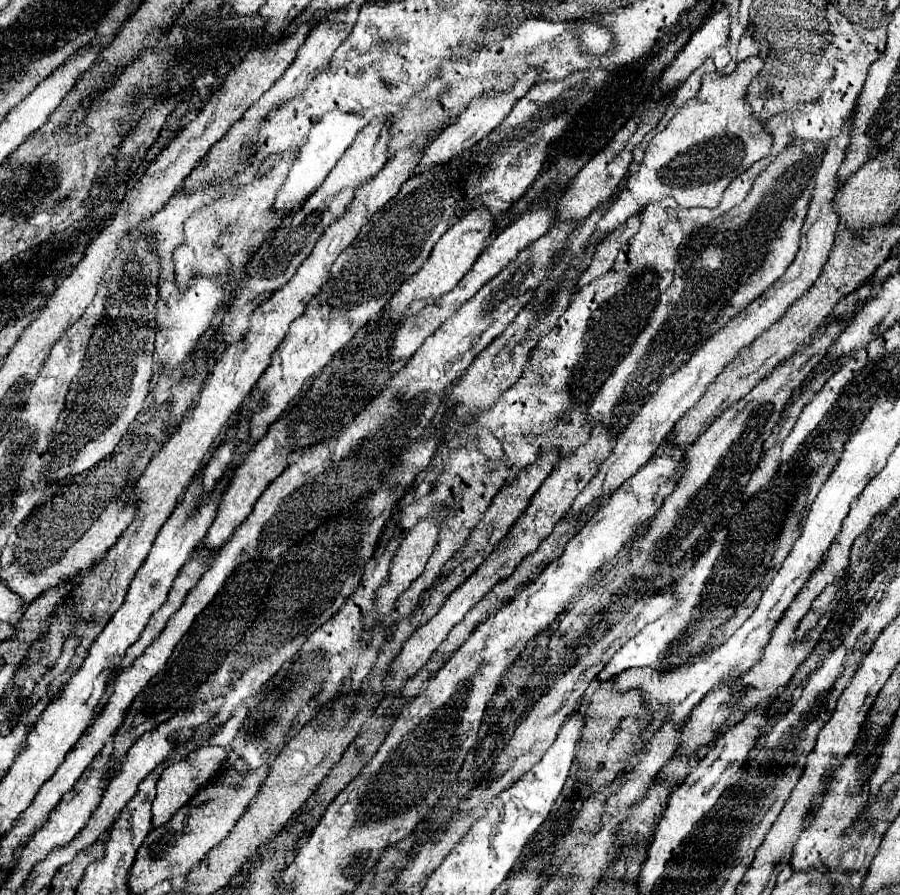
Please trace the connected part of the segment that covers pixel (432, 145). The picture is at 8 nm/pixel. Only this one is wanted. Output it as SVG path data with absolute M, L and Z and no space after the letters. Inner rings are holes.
M530 69L528 73L524 73L524 75L518 79L518 83L516 83L516 87L514 87L512 91L500 93L500 95L496 95L496 97L482 95L482 97L474 99L474 101L470 103L470 107L458 117L458 121L456 121L454 125L446 127L434 141L430 141L430 143L426 145L426 149L422 151L422 159L420 159L418 169L416 169L414 175L420 175L422 171L428 171L428 169L434 167L434 165L450 163L452 159L456 159L458 155L462 155L464 149L468 149L470 145L474 145L476 141L480 141L484 135L488 135L488 133L490 133L490 131L492 131L492 129L510 113L512 105L514 105L520 97L524 97L524 95L528 93L528 89L534 85L534 81L536 81L536 71Z

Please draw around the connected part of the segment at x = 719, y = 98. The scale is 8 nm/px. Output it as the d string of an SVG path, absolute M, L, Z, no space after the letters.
M748 57L738 63L730 75L706 73L702 77L702 87L696 97L688 99L670 119L666 129L654 135L638 169L628 173L620 185L622 189L612 197L614 201L608 205L586 243L588 253L630 217L642 213L648 203L664 197L674 197L680 207L716 207L724 189L752 163L768 155L772 137L746 103L746 89L762 71L762 65L764 61L760 57Z

